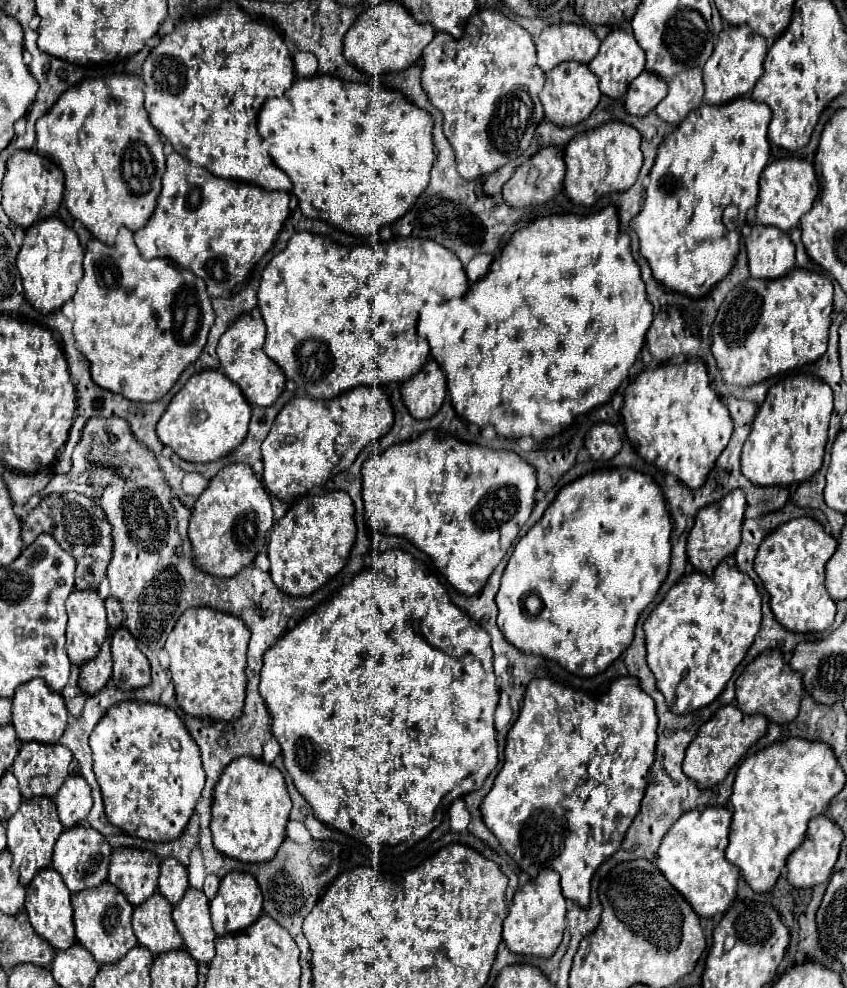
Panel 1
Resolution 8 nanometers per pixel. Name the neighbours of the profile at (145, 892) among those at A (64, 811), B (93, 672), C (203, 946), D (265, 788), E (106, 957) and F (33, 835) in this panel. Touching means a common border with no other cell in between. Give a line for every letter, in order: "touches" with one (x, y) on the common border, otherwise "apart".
A: apart
B: apart
C: apart
D: apart
E: touches (121, 892)
F: apart

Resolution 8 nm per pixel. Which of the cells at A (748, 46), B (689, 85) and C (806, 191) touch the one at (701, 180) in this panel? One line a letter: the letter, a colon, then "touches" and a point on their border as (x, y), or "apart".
A: touches (725, 103)
B: touches (688, 113)
C: touches (758, 185)

